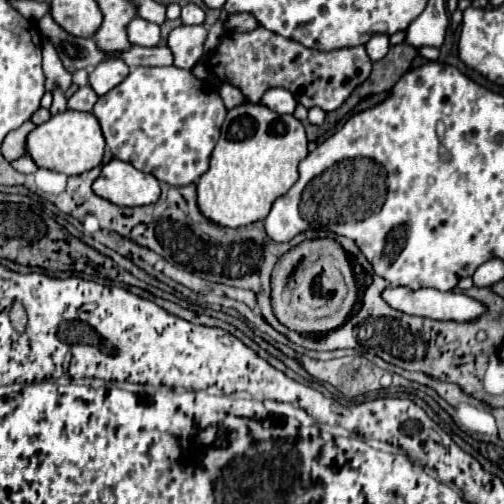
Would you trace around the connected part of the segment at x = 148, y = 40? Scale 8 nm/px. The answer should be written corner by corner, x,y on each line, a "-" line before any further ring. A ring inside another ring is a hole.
137,16
127,26
127,38
131,44
137,44
137,46
157,46
159,26

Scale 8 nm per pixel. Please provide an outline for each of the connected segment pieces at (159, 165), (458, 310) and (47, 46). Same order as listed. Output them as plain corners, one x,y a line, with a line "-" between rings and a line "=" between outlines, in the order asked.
139,66
131,70
129,76
111,92
99,96
93,106
93,116
99,120
107,148
113,152
113,156
133,164
141,172
151,172
157,180
171,186
187,186
191,182
197,182
197,178
207,172
209,156
219,138
225,114
227,108
223,106
223,100
215,92
215,88
211,88
205,80
197,80
191,70
183,70
177,66
=
387,286
381,298
395,310
425,316
433,320
477,320
483,314
483,304
463,292
439,292
435,288
391,288
=
51,42
43,44
43,72
47,78
47,82
45,82
47,90
53,90
55,86
59,86
61,90
67,90
71,86
71,74
65,72

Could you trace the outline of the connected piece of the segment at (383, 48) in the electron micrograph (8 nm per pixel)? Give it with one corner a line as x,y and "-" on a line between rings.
383,34
383,36
373,36
373,38
365,44
365,48
367,48
369,58
371,58
373,62
377,62
377,60
381,60
381,58
387,54
387,50
389,50
389,36
387,36
387,34

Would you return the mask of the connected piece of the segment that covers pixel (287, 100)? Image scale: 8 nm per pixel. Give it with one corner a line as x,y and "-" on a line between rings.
271,88
271,90
267,90
261,102
265,106
269,106
273,112
279,112
279,114
293,114
295,108
297,108
297,100
285,88

